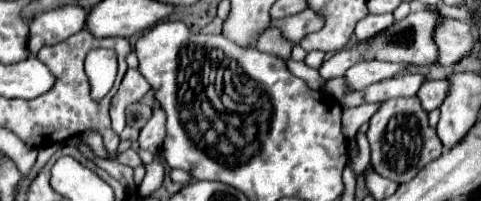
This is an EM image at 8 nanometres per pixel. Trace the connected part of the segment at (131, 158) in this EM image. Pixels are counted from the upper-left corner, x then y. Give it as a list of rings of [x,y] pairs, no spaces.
[[[128,149],[128,151],[124,151],[124,153],[112,153],[110,159],[116,159],[118,163],[128,165],[128,167],[132,169],[135,169],[138,165],[142,165],[142,161],[140,161],[140,157],[138,157],[138,153],[136,153],[134,149]]]

